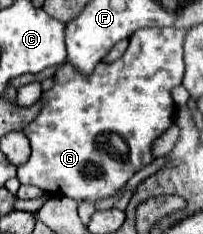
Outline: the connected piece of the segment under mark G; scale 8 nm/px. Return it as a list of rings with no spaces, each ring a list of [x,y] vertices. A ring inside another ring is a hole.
[[[171,26],[171,28],[143,28],[143,30],[137,30],[137,34],[133,34],[131,40],[129,40],[129,48],[127,48],[127,52],[123,54],[123,58],[119,58],[119,60],[113,62],[113,64],[105,64],[105,62],[103,62],[103,64],[97,66],[97,70],[89,76],[89,80],[87,80],[87,76],[79,76],[69,64],[63,64],[63,66],[57,70],[57,74],[55,74],[55,86],[53,86],[51,90],[43,92],[43,110],[39,112],[39,116],[37,116],[31,124],[27,124],[27,126],[23,128],[23,132],[27,134],[29,142],[31,142],[31,156],[29,156],[29,160],[27,160],[25,164],[21,164],[21,166],[17,168],[17,178],[19,178],[19,182],[21,182],[21,184],[37,186],[37,188],[41,188],[41,190],[45,190],[45,192],[53,192],[53,194],[57,194],[57,190],[59,190],[63,196],[69,196],[69,198],[75,198],[75,200],[89,200],[89,202],[93,202],[93,200],[101,200],[101,198],[113,196],[139,168],[143,168],[145,164],[149,164],[149,162],[153,160],[153,156],[151,156],[151,152],[149,152],[151,142],[153,142],[155,138],[159,138],[165,130],[169,130],[171,124],[173,124],[175,102],[173,102],[173,98],[171,98],[171,88],[177,86],[177,84],[181,84],[183,74],[185,74],[185,62],[183,62],[183,42],[185,42],[185,36],[187,36],[187,30],[185,30],[185,28],[173,28],[173,26]],[[111,134],[117,134],[117,136],[125,142],[125,148],[127,148],[127,150],[123,150],[123,152],[115,150],[115,148],[111,146],[111,142],[109,142],[109,136],[111,136]]]

